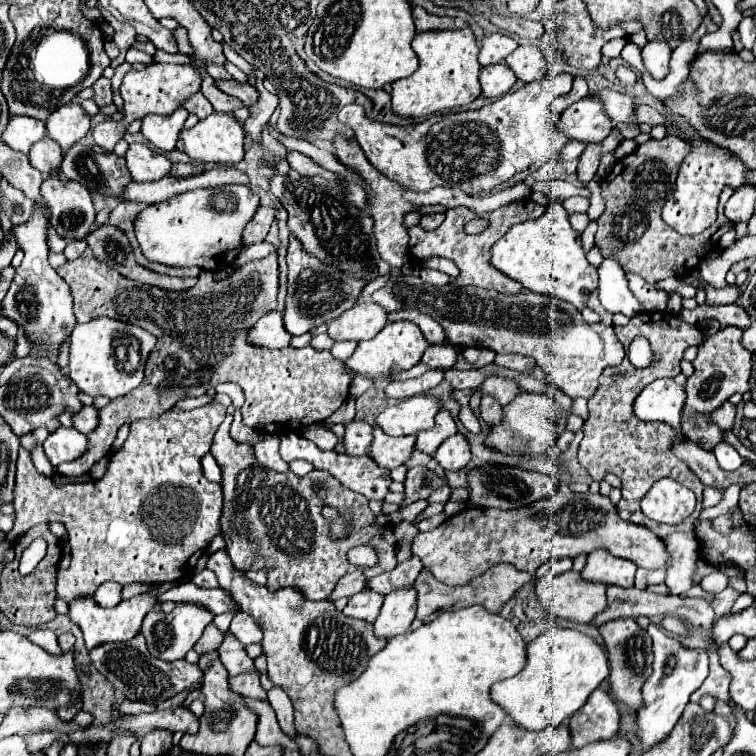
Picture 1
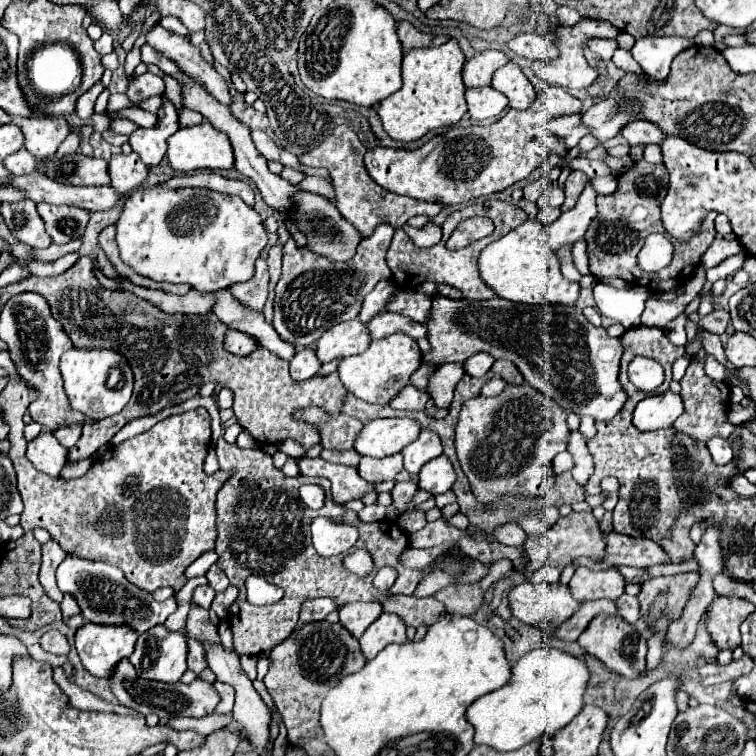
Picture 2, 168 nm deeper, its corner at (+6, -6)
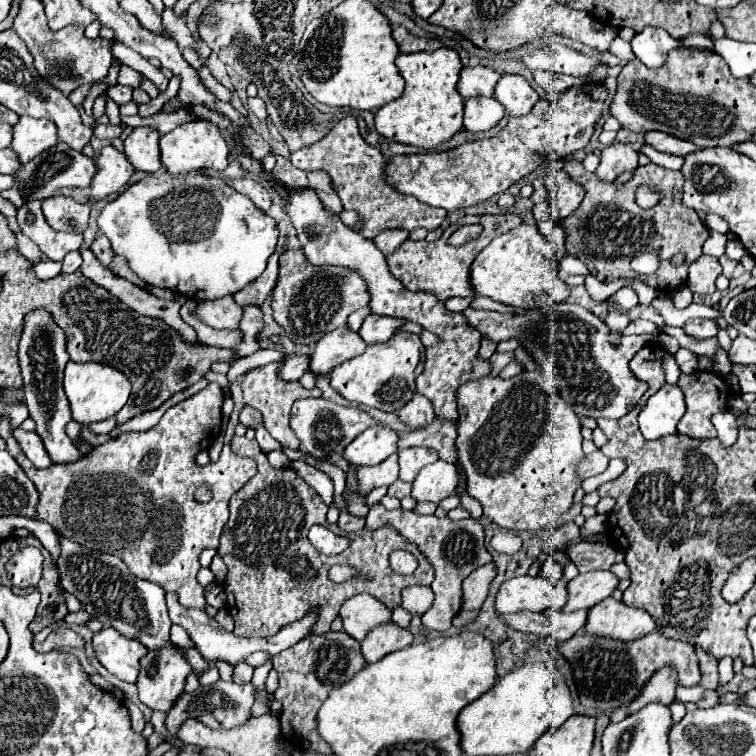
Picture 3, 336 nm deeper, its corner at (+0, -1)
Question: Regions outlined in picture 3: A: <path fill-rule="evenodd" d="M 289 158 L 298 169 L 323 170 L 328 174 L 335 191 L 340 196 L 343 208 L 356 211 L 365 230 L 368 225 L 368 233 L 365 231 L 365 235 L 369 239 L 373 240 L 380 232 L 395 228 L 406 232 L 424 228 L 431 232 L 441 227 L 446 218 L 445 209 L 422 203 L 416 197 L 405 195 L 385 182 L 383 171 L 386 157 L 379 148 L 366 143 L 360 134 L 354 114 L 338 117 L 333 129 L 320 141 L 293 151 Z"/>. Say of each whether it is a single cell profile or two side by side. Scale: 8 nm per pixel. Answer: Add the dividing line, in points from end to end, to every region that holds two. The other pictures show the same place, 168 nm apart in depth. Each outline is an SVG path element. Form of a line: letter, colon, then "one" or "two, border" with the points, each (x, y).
A: one

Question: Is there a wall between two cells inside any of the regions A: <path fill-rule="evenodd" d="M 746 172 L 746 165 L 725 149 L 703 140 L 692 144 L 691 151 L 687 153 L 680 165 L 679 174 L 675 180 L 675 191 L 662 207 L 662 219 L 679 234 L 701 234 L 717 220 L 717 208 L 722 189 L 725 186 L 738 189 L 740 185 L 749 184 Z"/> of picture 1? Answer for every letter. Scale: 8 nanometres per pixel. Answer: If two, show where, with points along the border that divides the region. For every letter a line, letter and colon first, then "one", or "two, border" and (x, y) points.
A: one

